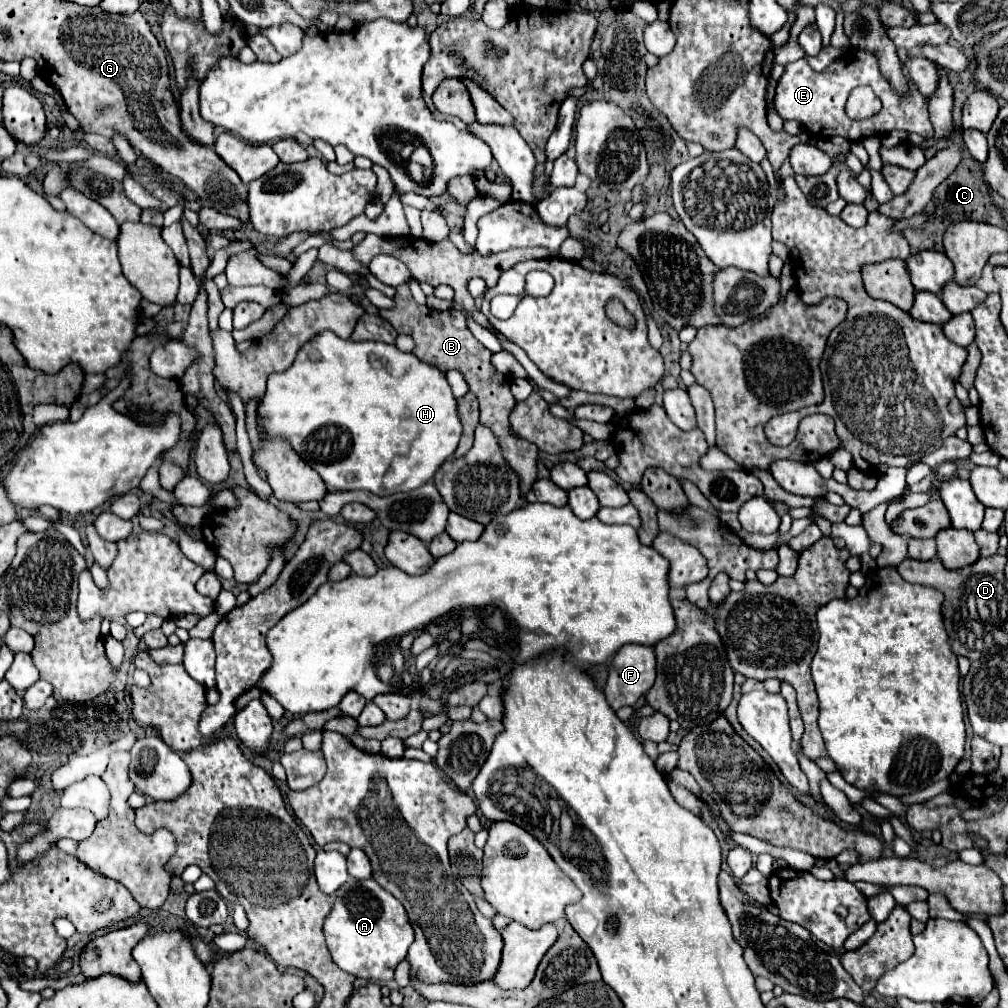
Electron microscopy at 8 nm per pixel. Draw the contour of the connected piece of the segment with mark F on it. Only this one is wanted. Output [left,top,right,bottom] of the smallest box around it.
[605,645,655,711]

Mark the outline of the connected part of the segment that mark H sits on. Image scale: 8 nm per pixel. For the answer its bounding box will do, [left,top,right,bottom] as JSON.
[259,333,461,495]

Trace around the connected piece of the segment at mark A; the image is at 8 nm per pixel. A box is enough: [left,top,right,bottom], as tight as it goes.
[323,879,413,983]

